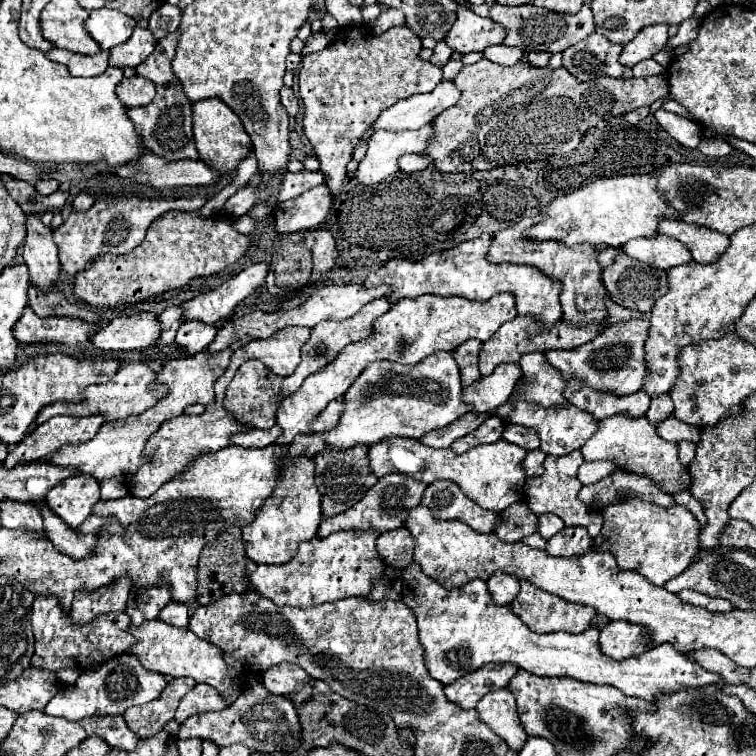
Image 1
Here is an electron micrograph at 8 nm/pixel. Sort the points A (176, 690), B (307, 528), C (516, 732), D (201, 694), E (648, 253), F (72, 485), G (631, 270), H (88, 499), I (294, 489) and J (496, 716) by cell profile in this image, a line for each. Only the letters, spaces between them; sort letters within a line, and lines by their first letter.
A
B I
C J
D
E
F H
G

